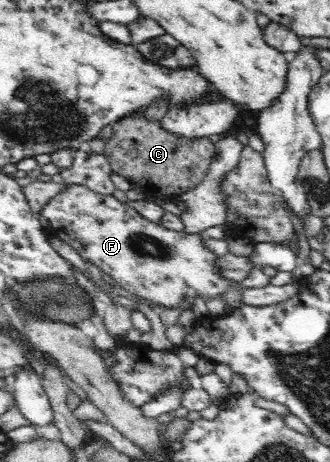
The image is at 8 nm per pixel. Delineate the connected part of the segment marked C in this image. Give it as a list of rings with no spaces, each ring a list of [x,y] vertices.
[[[138,108],[124,114],[114,125],[114,133],[104,140],[104,155],[113,172],[126,177],[130,185],[137,185],[146,194],[146,199],[155,198],[158,202],[177,202],[177,195],[192,189],[202,181],[209,165],[215,157],[215,143],[208,137],[186,138],[172,133],[162,126],[161,121],[152,121],[144,115],[144,109]]]

